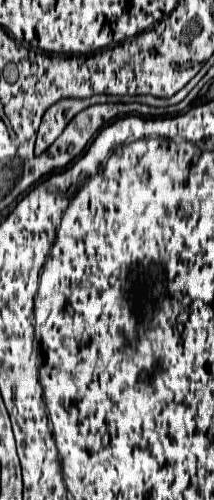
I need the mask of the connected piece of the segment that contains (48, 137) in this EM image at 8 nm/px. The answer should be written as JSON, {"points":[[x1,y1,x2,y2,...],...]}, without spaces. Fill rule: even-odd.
{"points":[[94,95,90,98,66,98,58,100,54,106,50,106,42,118,40,130,38,130,38,140,36,140,36,154,42,154,68,126,68,122,82,112,84,108,92,104,119,103,124,102,124,98,112,95]]}

